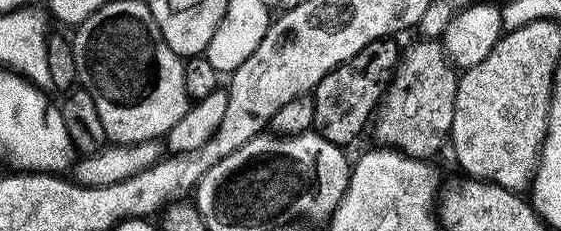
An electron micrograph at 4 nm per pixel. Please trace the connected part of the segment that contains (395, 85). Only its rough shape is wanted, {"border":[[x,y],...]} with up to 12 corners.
{"border":[[418,39],[371,125],[382,146],[433,159],[455,119],[458,70]]}

